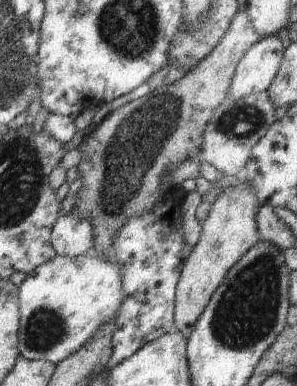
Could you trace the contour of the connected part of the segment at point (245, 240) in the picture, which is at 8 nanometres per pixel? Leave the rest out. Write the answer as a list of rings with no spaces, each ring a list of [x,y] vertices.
[[[242,177],[239,185],[223,189],[219,198],[211,205],[206,220],[201,223],[201,236],[183,265],[175,291],[174,325],[186,339],[206,309],[215,289],[223,282],[227,271],[259,242],[255,218],[259,207],[255,190]]]

